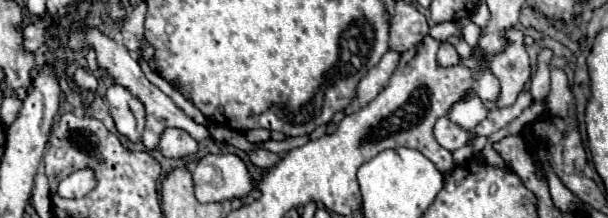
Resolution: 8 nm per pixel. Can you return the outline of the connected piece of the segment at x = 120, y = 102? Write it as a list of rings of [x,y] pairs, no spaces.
[[[116,83],[108,87],[106,99],[118,133],[130,139],[132,143],[142,141],[142,133],[146,125],[146,111],[142,101],[136,95],[132,95],[126,87]]]

